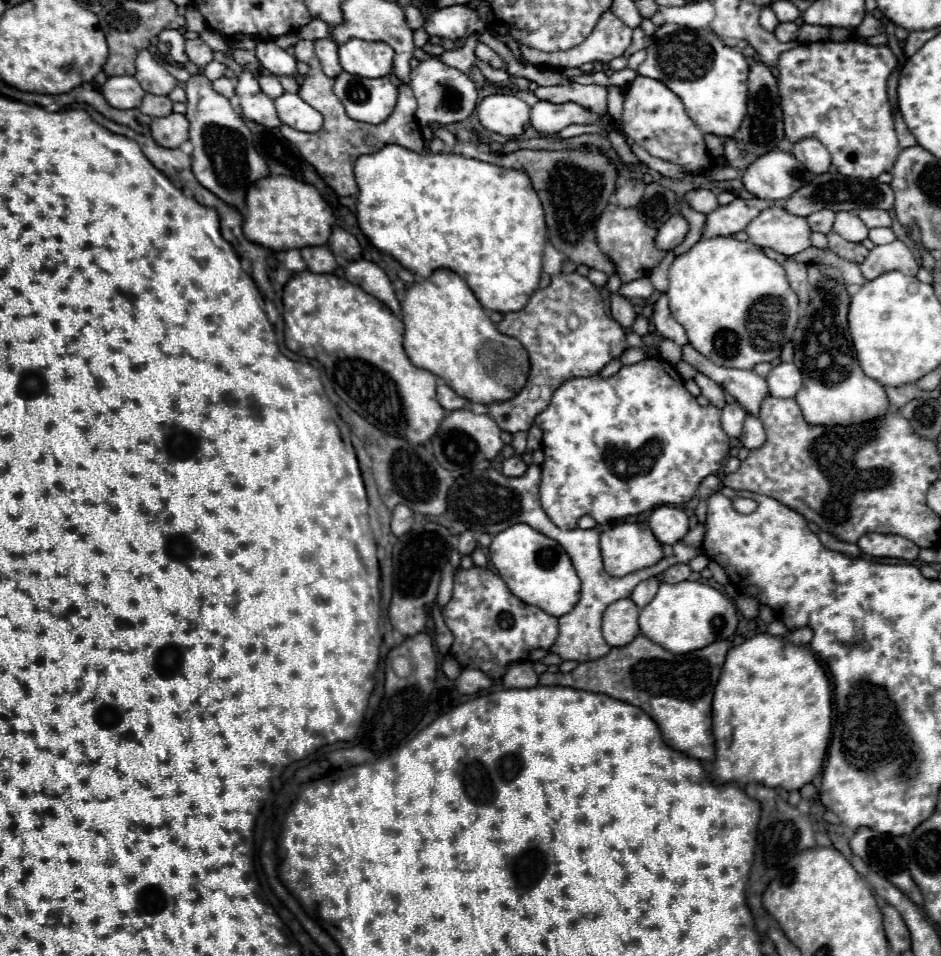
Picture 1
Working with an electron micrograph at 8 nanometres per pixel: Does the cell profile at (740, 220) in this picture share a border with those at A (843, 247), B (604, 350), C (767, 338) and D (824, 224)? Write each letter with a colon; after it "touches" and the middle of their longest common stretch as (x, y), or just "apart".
A: apart
B: apart
C: touches (717, 235)
D: apart

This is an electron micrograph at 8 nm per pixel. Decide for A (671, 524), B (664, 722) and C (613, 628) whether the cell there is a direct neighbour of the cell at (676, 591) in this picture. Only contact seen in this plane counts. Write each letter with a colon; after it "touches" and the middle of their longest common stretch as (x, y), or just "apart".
A: apart
B: touches (681, 653)
C: touches (638, 621)

